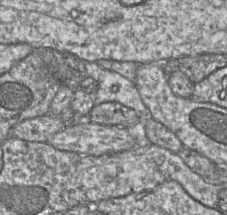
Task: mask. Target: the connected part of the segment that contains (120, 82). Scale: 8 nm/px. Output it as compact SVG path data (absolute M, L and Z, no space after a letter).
M85 62L85 69L87 76L93 78L98 85L94 98L95 105L117 102L135 110L141 118L152 118L133 81L101 68L96 62Z

